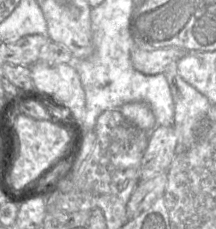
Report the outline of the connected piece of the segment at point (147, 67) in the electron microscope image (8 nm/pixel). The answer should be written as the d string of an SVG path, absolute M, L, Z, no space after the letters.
M134 48L130 59L132 66L144 75L163 74L168 65L177 63L186 56L189 51L182 48L161 48L155 50L144 50Z

